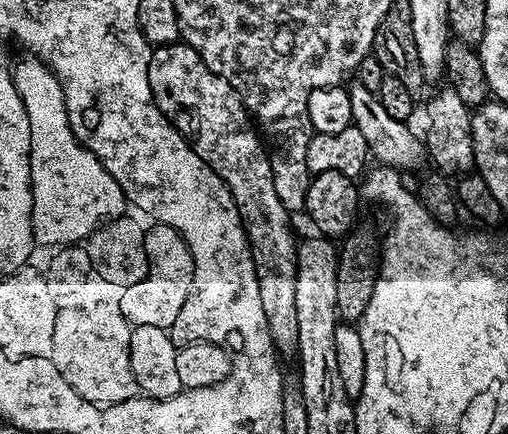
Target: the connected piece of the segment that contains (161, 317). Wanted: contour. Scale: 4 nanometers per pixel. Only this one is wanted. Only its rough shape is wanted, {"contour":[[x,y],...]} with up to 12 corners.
{"contour":[[156,224],[145,282],[129,288],[132,326],[170,330],[191,290],[192,253]]}

